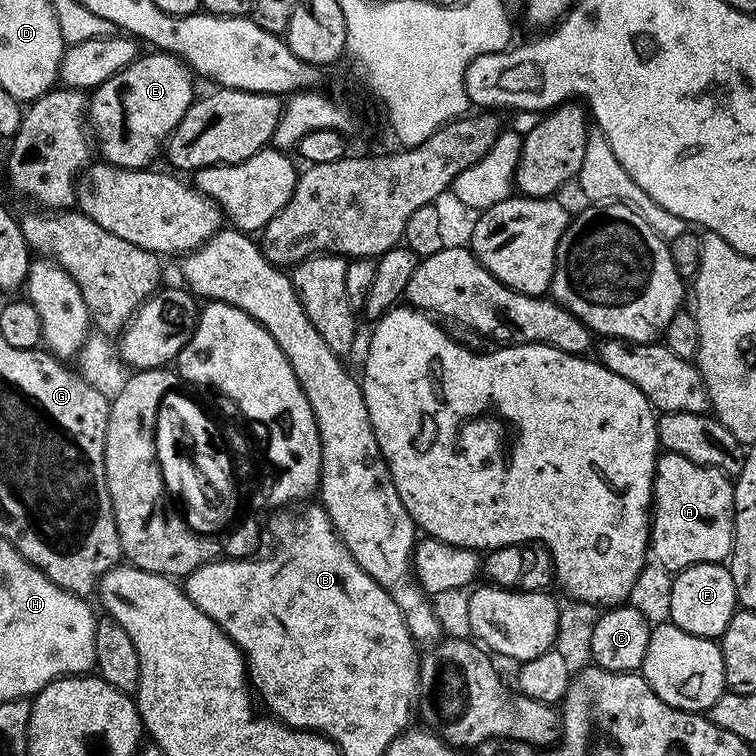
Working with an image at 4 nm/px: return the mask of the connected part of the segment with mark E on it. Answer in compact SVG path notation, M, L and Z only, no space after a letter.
M163 50L152 52L137 57L118 74L93 89L89 97L89 123L99 142L99 153L101 150L101 157L117 168L142 170L149 167L149 163L157 156L159 150L161 153L165 142L181 122L196 96L188 66L172 53Z

